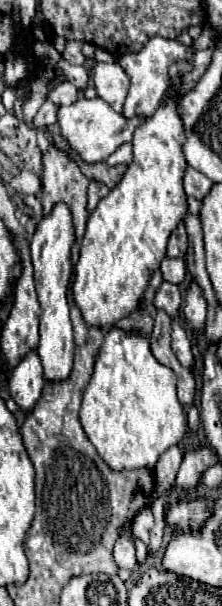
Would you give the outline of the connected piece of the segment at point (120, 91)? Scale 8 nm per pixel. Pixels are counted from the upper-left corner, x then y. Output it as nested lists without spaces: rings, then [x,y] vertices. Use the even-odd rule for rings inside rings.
[[[86,60],[86,68],[94,68],[92,80],[96,84],[96,92],[102,100],[106,100],[116,112],[122,112],[130,80],[124,68],[118,62],[96,62],[96,60]]]

